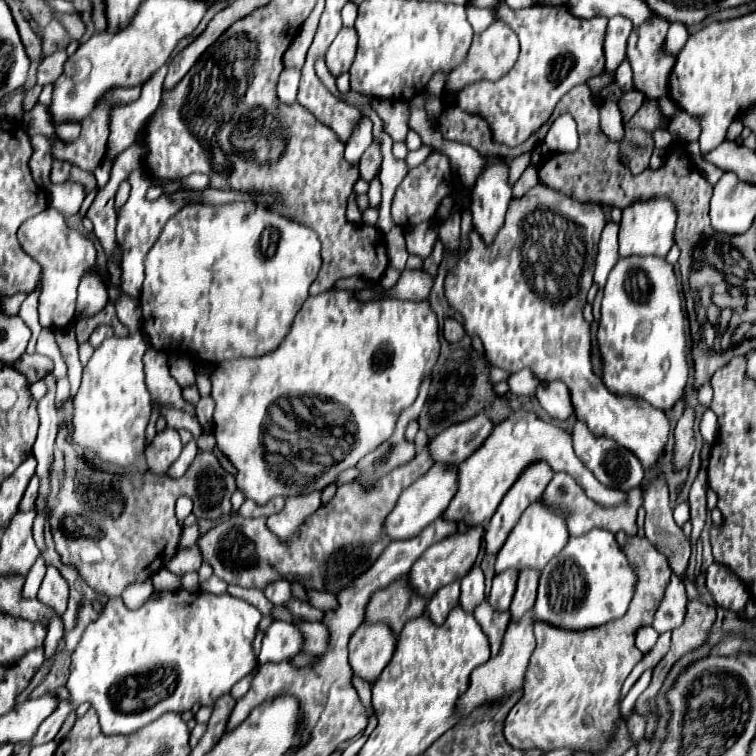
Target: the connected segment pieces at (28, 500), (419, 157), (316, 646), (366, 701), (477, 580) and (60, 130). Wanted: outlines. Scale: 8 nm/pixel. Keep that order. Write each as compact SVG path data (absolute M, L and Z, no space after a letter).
M34 476L34 478L30 480L30 484L28 484L28 488L26 488L22 500L20 500L20 512L28 512L28 510L32 510L34 502L36 502L36 490L38 490L38 478Z
M422 146L420 150L414 150L414 152L408 152L408 156L406 156L406 164L408 164L408 168L414 168L414 166L418 166L428 154L430 154L430 146Z
M302 620L302 622L294 622L294 624L298 626L298 630L304 636L302 652L294 658L294 664L296 666L306 666L306 664L314 662L314 658L318 658L320 652L324 652L326 644L328 644L328 630L320 622Z
M352 678L352 684L354 684L354 688L356 688L356 692L358 692L358 696L360 696L360 702L362 702L362 706L364 708L372 708L372 702L370 702L370 690L372 690L372 686L370 686L370 682L364 682L362 678Z
M474 566L464 578L462 578L462 596L460 596L460 606L464 612L474 614L476 606L482 604L486 598L484 594L484 572L480 566Z
M66 122L66 124L60 124L56 126L56 136L62 140L62 142L74 142L80 134L80 124L74 124L74 122Z

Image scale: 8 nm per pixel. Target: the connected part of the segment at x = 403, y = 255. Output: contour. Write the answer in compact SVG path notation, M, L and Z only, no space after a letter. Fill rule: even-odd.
M394 226L384 238L386 238L388 256L390 256L390 266L394 270L402 272L406 266L406 258L408 258L408 250L406 250L406 242L404 242L404 230L400 226Z

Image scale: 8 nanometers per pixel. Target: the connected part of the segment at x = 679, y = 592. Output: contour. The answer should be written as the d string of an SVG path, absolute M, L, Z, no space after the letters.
M672 574L662 602L654 614L654 622L652 626L662 634L662 632L670 632L674 628L678 628L684 620L686 614L686 590L684 590L684 582L680 578L676 578L676 574Z

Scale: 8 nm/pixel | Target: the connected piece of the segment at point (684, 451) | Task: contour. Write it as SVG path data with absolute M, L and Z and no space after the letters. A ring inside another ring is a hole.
M686 408L682 418L678 420L674 428L674 456L672 456L672 466L674 470L682 470L688 466L692 452L694 452L694 436L692 436L692 424L694 424L694 412L692 408Z

